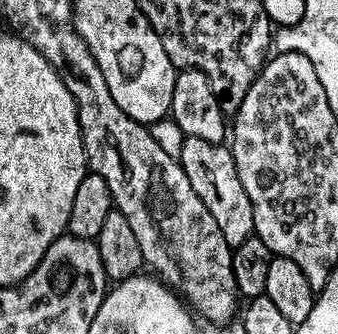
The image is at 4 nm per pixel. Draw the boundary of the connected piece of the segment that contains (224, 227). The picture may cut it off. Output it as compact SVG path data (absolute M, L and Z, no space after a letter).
M194 135L183 137L177 159L196 196L204 200L204 208L212 212L212 220L216 220L220 232L224 232L224 240L228 240L231 248L251 238L254 234L252 200L248 200L248 192L244 192L244 184L240 184L240 172L236 172L236 160L232 160L229 145L209 143Z

